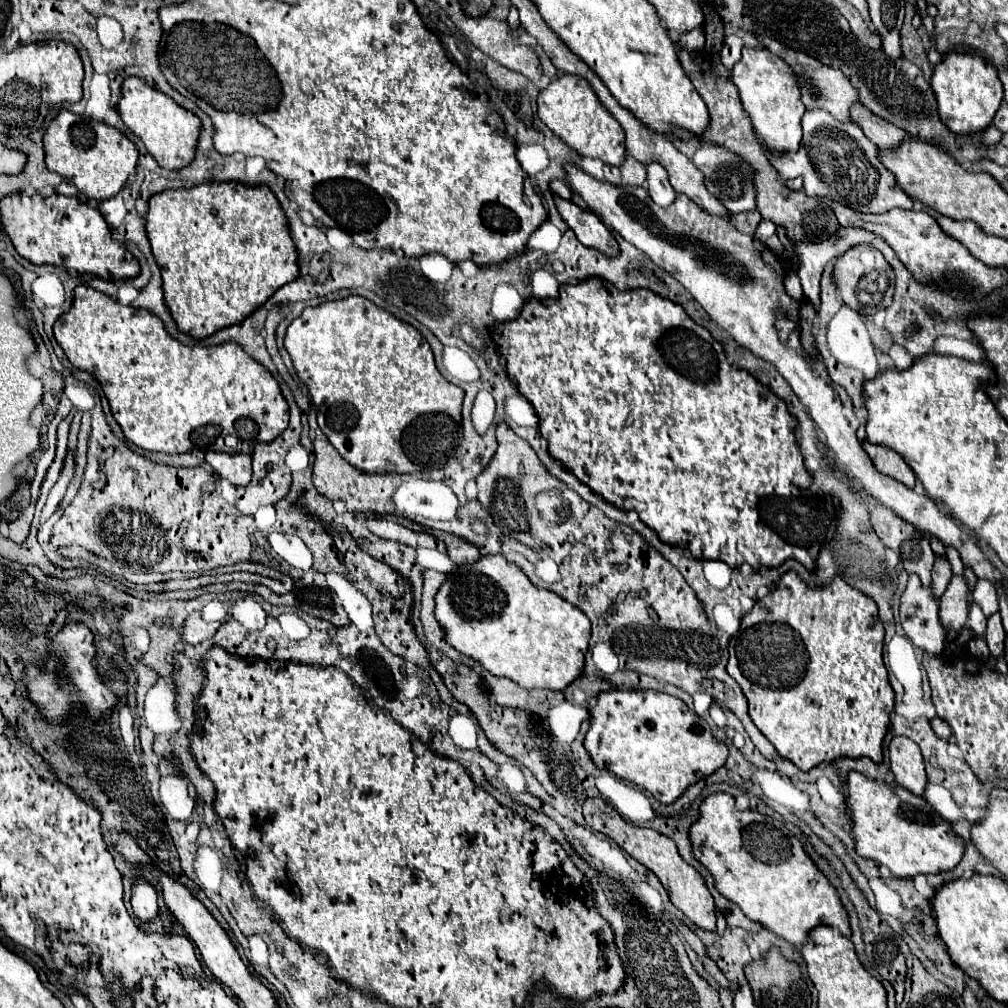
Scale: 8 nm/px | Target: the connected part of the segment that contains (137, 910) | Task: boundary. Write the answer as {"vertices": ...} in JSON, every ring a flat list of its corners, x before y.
{"vertices":[[138,879,136,885,132,887,132,909,134,915,142,923,154,923,158,917,158,903,156,903,156,889,154,885,146,883,144,879]]}

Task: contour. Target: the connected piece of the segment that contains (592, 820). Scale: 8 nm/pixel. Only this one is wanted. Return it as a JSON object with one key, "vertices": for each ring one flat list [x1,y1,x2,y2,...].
{"vertices":[[602,797,596,799,586,799,584,801,584,819,586,823,598,831,598,833,606,833,614,843,618,843,628,855,632,855,636,861,640,861,644,867,648,867,664,885,672,905,676,909,680,909,694,925,698,925,700,929,706,931,716,931,716,907,714,907,714,899,710,895,710,891,706,889,700,873,696,869,692,869,680,855,676,849,676,843,664,835,660,835,654,829,642,829,642,827,634,827,630,823,626,823,624,819,620,819,618,811,604,801]]}

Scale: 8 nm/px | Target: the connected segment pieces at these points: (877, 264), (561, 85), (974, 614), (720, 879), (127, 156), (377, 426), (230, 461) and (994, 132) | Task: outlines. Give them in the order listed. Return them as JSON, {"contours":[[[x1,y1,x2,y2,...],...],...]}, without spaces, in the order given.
{"contours":[[[856,245,848,249,834,267,832,279,842,295,842,301,852,307,854,311,860,311,862,315,874,315,880,309,886,309,892,303,894,293,894,271,884,261,878,249,872,249,870,245]],[[560,75,550,81,550,85,538,95,538,117,578,155,600,159,608,165,624,163,624,131,618,121,598,103,598,97,582,77]],[[974,603,972,609,970,609,970,615,968,615,968,627,974,631,976,637,984,637,984,631,986,631,986,617,984,613,980,611,980,607]],[[714,793,702,801,700,815,688,835,692,853,714,877,714,887,722,897,736,903,748,919,764,925,794,947,800,947,806,933,818,925,836,927,844,937,850,937,848,915,836,891,804,853,798,829,792,823,750,809,738,811,734,797]],[[60,111,58,117,52,119,50,127,44,133,44,151,48,171,62,175,78,189,78,193,86,195,86,199,90,201,106,201,118,195,136,169,138,161,136,145,132,145,130,139,120,131,104,123,88,121,70,111]],[[350,295,346,299,320,303,318,307,306,307,302,311,302,315,288,325,286,337,284,337,284,347,286,347,292,363,294,363,294,369,298,373,300,381,308,387,310,399,312,399,316,411,318,411,318,425,320,425,320,429,324,431,324,435,328,437,328,441,336,447,336,451,348,463,352,463,352,467,356,467,360,471,372,471,372,473,418,473,418,471,432,471,432,469,444,467,444,463,448,461,448,457,458,447,458,443,462,439,460,407,462,407,464,391,460,387,452,385,450,381,446,381,440,375,440,371,434,365,434,355,430,351,430,345,420,335,420,331,416,331,412,325,408,325,404,321,398,321,388,311,376,307,372,301,368,301,364,297,358,297,358,295]],[[208,451,204,461,212,465,214,473,222,479,228,479,234,487,244,487,250,481,252,475,252,459,250,455,238,453,238,455,228,455,228,453,214,453]],[[990,125,986,131,980,133,980,141,984,143,984,147,992,147,992,145,996,145,1000,139,1002,139,1002,133,1000,133,994,125]]]}

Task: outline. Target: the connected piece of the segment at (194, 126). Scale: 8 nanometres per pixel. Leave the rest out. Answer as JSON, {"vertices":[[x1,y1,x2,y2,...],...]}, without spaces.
{"vertices":[[128,77,122,85,122,99,118,101,118,113,124,125,146,145,148,153,158,161,162,169,178,171,192,163,196,141,200,135,200,119,190,111,176,105,162,91,146,85,138,77]]}

